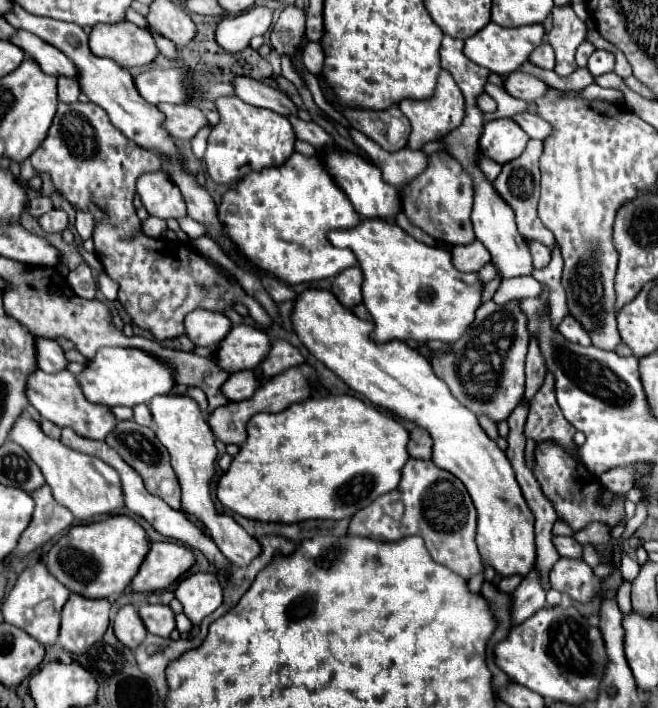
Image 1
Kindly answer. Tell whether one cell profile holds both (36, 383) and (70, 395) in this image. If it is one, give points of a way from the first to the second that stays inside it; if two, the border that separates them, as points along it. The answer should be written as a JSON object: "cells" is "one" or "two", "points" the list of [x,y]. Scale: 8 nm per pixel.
{"cells":"one","points":[[58,392]]}

